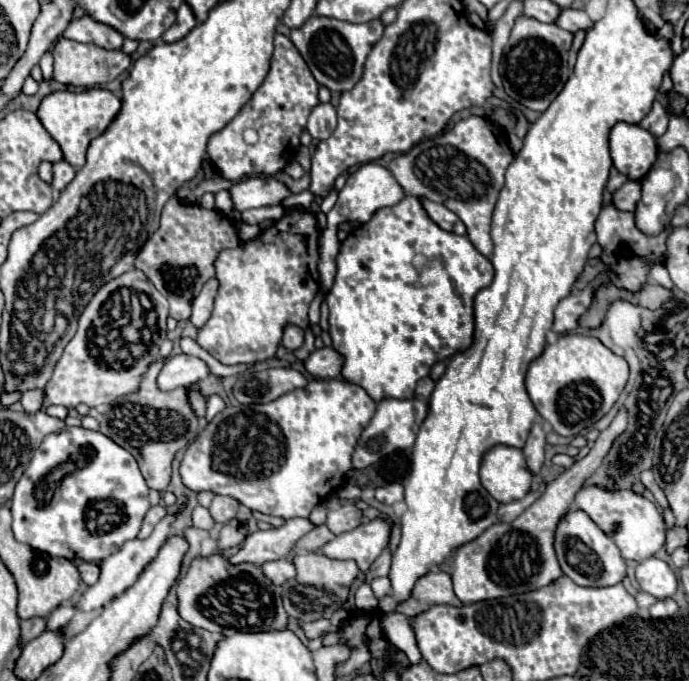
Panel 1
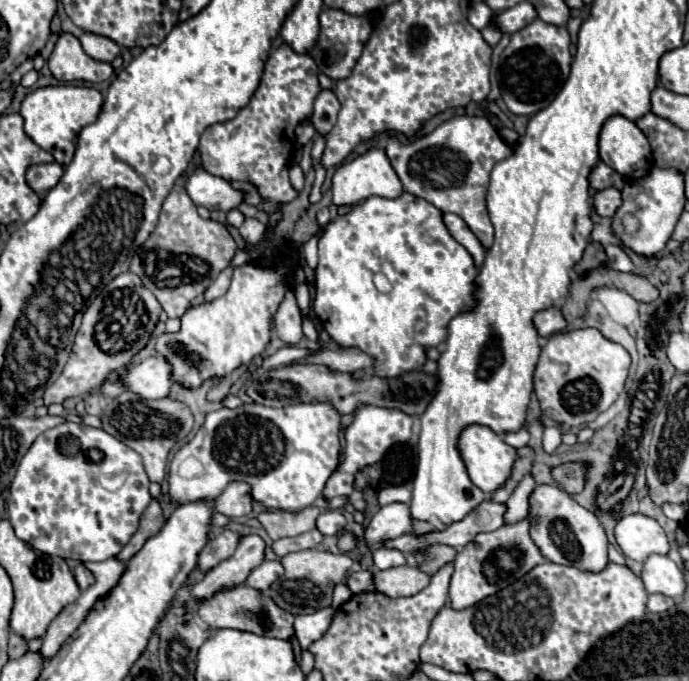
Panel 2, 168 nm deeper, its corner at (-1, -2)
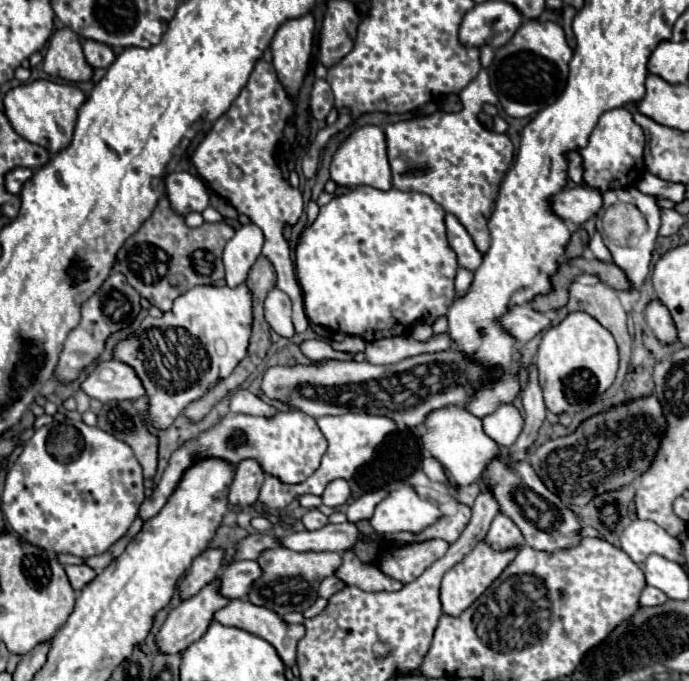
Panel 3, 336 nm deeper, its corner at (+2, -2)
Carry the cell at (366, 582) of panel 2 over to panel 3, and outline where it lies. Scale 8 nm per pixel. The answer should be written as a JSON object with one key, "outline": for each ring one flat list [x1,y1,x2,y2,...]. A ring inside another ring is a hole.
{"outline":[[331,575,331,577,325,577,323,581,321,581,321,597,325,597,325,599,329,599,333,593,337,593,339,589,343,589,343,581,341,579,337,579,335,575]]}

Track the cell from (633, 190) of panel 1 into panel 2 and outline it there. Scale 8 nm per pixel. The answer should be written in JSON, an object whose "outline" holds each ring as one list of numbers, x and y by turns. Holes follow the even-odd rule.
{"outline":[[610,187,604,191,598,191,594,195,594,209,598,215,602,217,612,217,616,213,616,209,620,207,620,191]]}

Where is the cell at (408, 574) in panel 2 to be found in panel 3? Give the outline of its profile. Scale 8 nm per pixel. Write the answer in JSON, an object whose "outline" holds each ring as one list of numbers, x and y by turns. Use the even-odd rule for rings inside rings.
{"outline":[[353,551,343,553,343,563,335,571,335,577,363,591,399,591,403,587,403,583,383,575,375,565,361,563]]}

